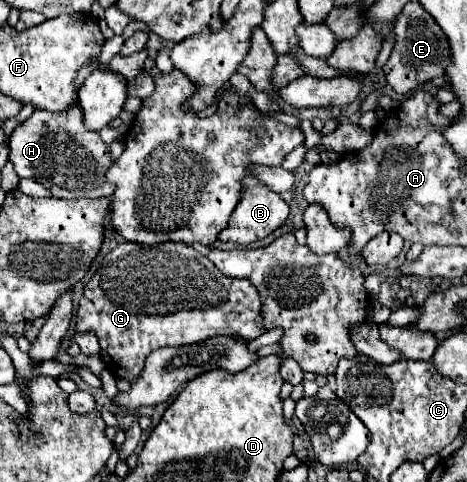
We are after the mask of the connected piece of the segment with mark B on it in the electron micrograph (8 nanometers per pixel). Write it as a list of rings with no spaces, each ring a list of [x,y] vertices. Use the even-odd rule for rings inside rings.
[[[248,176],[246,178],[246,192],[242,194],[242,202],[236,206],[234,214],[230,216],[228,226],[222,230],[222,234],[218,236],[220,242],[232,242],[232,244],[240,244],[240,246],[248,246],[256,240],[264,240],[268,234],[272,234],[276,228],[280,228],[286,218],[288,218],[288,204],[282,200],[280,194],[272,192],[268,186],[264,186],[262,182],[258,182],[256,178]]]

